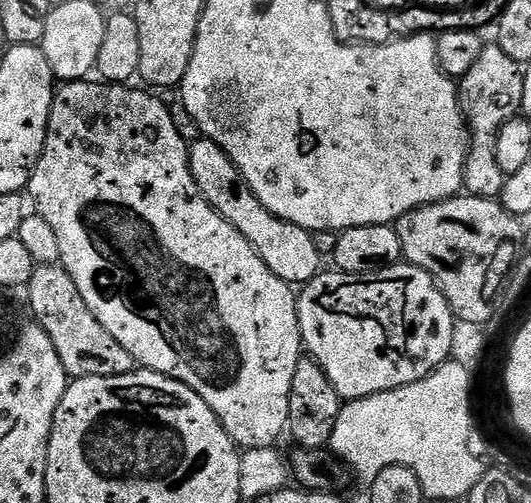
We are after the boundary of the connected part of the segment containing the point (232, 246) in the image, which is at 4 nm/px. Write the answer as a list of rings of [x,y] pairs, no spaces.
[[[93,81],[67,82],[56,87],[49,113],[45,147],[27,187],[28,197],[31,202],[33,197],[33,202],[37,205],[34,206],[36,213],[41,214],[47,224],[51,224],[51,229],[59,239],[60,265],[64,266],[71,280],[75,280],[79,296],[87,300],[87,308],[95,312],[99,324],[103,324],[103,328],[107,328],[107,332],[111,332],[111,336],[115,336],[115,340],[119,340],[119,344],[123,344],[127,352],[131,352],[138,367],[179,380],[191,387],[196,394],[203,396],[203,400],[207,400],[207,408],[215,412],[215,416],[238,447],[250,450],[277,446],[277,437],[284,435],[289,425],[291,379],[294,378],[295,368],[303,357],[297,311],[298,295],[294,287],[279,280],[279,276],[275,276],[275,272],[271,272],[271,268],[263,264],[253,245],[239,231],[231,228],[231,224],[227,224],[227,220],[223,220],[223,216],[219,216],[219,212],[215,212],[215,208],[211,208],[209,201],[199,192],[195,176],[191,176],[189,167],[190,143],[185,142],[183,136],[179,136],[175,120],[171,120],[168,105],[164,101],[161,103],[153,95],[156,93],[145,88],[136,90],[136,85],[133,84]]]

